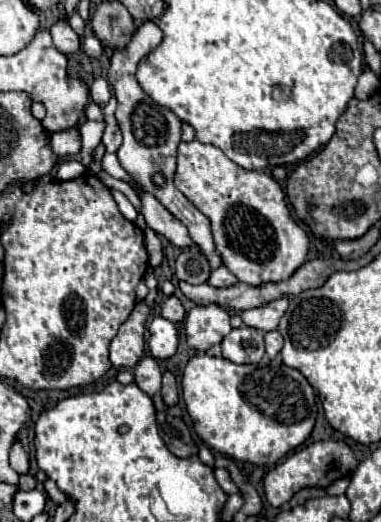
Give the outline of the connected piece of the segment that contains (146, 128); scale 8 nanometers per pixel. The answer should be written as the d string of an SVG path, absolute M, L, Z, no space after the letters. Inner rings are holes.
M144 21L136 35L132 37L130 45L124 49L124 51L114 51L112 59L110 59L110 71L108 71L108 81L110 81L110 87L116 95L116 101L118 101L118 107L116 107L116 119L118 119L118 125L122 129L122 135L124 135L124 143L122 147L118 149L118 159L120 159L120 165L136 179L136 183L152 193L154 197L158 197L162 201L162 205L176 217L180 219L192 241L202 249L202 253L208 257L212 269L218 269L222 265L222 257L216 253L216 247L214 247L214 237L212 237L212 227L210 227L210 221L208 217L204 217L176 187L174 187L174 173L176 173L176 149L178 149L178 143L182 141L180 137L180 127L182 127L182 121L172 113L168 111L166 107L158 105L154 99L150 99L138 79L136 79L136 67L140 63L140 59L144 59L150 51L154 51L154 47L158 47L158 43L162 41L162 31L156 23L152 21Z

